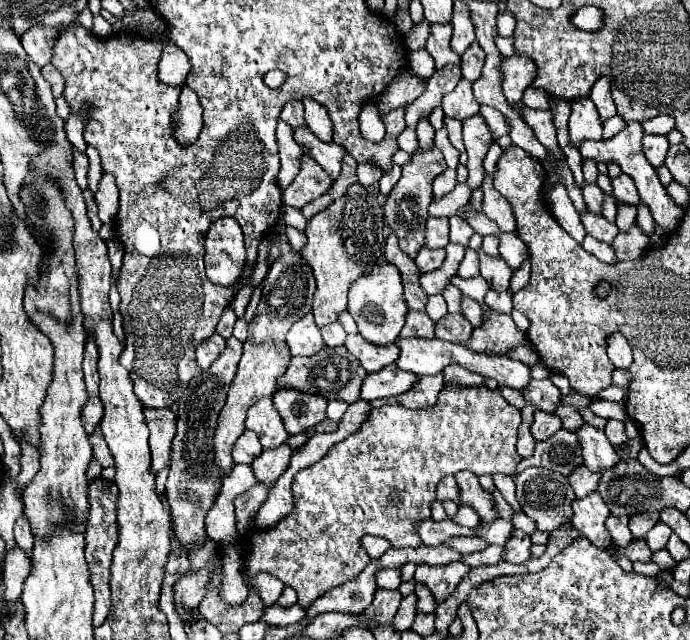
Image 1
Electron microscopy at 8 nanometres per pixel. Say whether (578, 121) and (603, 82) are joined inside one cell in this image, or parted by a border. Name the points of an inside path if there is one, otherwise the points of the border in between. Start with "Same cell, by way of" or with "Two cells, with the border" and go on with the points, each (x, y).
Two cells, with the border (588, 96), (592, 100), (592, 103), (597, 107), (601, 120), (604, 121)

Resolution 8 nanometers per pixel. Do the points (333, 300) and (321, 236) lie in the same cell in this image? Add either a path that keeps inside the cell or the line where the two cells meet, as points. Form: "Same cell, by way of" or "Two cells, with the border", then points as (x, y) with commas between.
Same cell, by way of (330, 267)

